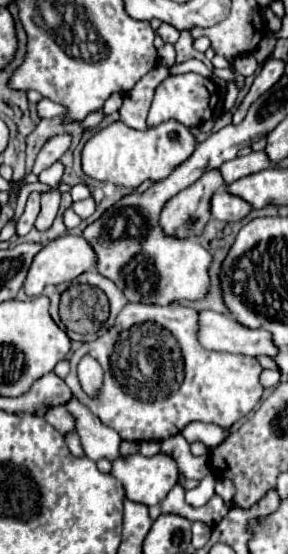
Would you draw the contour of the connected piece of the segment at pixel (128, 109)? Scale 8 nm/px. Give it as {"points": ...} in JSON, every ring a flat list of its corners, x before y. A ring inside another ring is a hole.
{"points":[[158,65,150,73,146,73,134,85,134,89,124,97,124,105,120,107,120,121,124,121,132,129,148,129,146,115,148,115,154,91,168,75,170,75,170,71,162,65]]}

